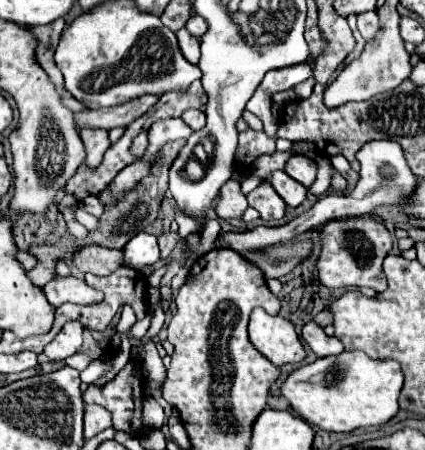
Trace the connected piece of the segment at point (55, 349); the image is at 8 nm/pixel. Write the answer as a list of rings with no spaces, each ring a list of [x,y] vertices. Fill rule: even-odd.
[[[69,321],[65,323],[65,327],[61,329],[61,333],[57,335],[57,339],[53,339],[47,347],[45,347],[45,355],[51,361],[63,361],[67,357],[71,357],[73,353],[77,353],[81,349],[81,335],[83,335],[83,325],[77,321]]]

